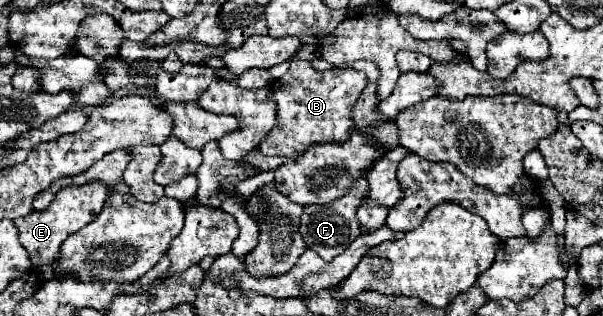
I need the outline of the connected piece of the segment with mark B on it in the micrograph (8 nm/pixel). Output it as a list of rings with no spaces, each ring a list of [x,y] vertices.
[[[291,60],[289,70],[275,82],[277,122],[275,128],[263,138],[259,150],[267,156],[285,156],[295,160],[311,144],[347,142],[355,122],[351,120],[351,108],[359,98],[359,92],[367,86],[367,76],[353,68],[329,68],[319,72],[305,60]]]

